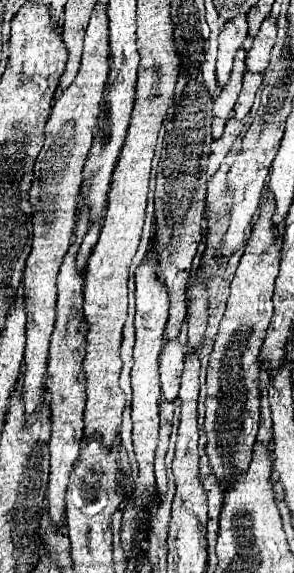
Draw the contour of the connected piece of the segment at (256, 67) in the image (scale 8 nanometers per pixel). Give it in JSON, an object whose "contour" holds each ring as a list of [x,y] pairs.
{"contour":[[[267,18],[261,24],[261,30],[257,34],[257,38],[253,38],[253,46],[247,52],[247,70],[249,72],[257,72],[263,74],[269,66],[269,58],[271,58],[271,48],[275,44],[275,34],[277,34],[277,26],[273,18]]]}

